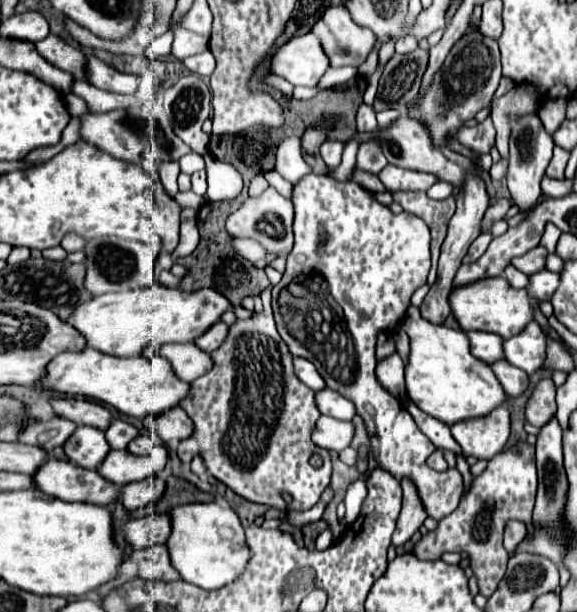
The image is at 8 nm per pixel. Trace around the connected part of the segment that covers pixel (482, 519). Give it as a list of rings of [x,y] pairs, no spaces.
[[[518,442],[514,448],[500,452],[488,462],[488,468],[472,480],[470,490],[460,500],[458,510],[438,522],[438,528],[424,534],[412,554],[420,560],[440,559],[444,552],[466,552],[470,568],[478,580],[482,596],[492,596],[498,582],[502,580],[508,564],[508,552],[502,546],[502,534],[508,520],[522,524],[532,522],[532,508],[536,496],[536,462],[534,446]]]

